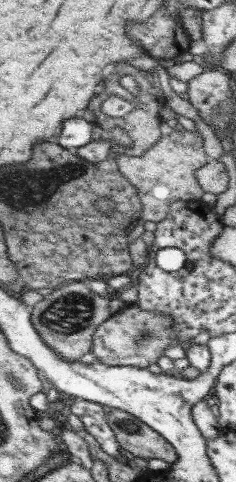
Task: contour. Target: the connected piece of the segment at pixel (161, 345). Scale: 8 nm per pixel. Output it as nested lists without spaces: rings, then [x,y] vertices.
[[[139,303],[130,304],[101,324],[93,338],[92,353],[105,364],[145,368],[155,365],[169,347],[184,346],[183,340],[177,337],[179,334],[173,328],[173,316],[145,310]]]

